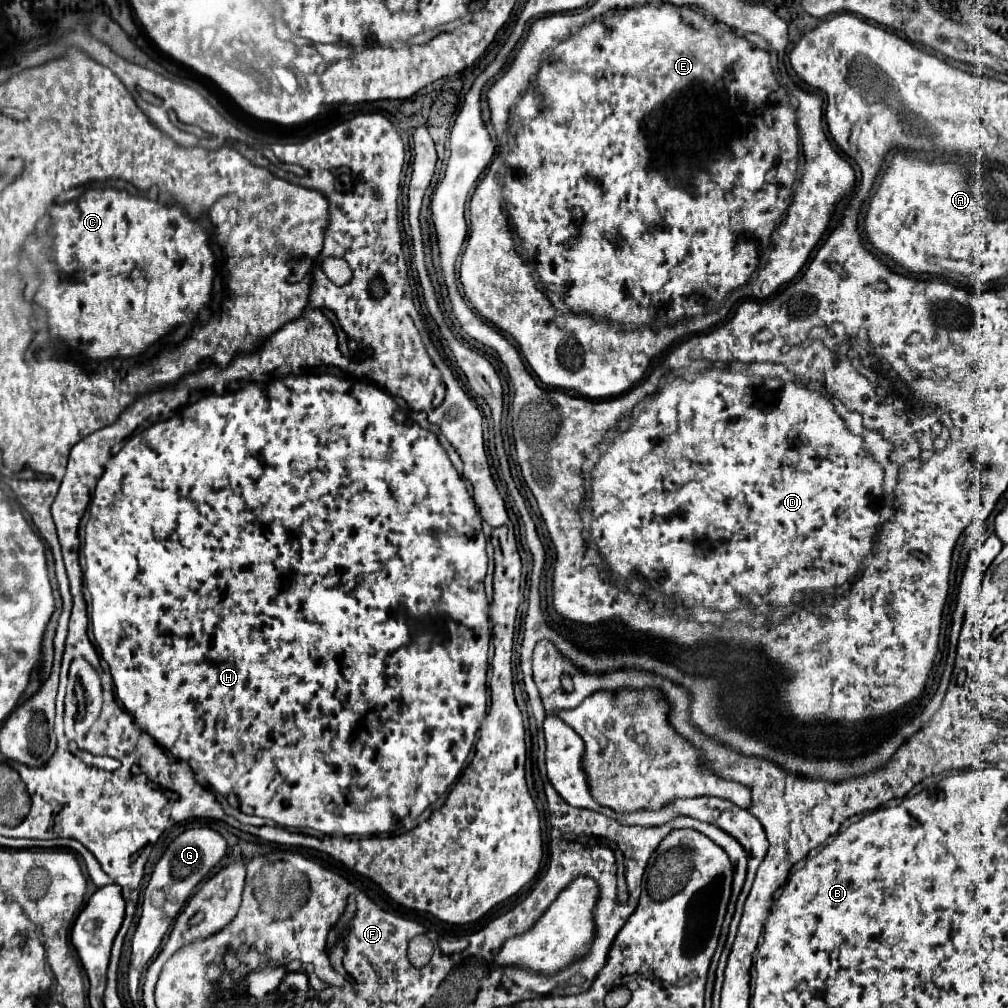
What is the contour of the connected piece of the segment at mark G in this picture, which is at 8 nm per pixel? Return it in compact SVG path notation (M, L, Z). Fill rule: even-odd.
M193 828L179 834L161 860L155 864L155 870L151 874L151 880L143 894L143 914L137 924L137 930L131 940L131 959L129 963L128 989L132 1001L140 1005L139 985L141 976L151 962L151 958L157 954L163 936L167 934L171 924L174 923L177 914L185 906L185 900L195 892L197 884L211 872L211 868L225 856L227 842L221 834L217 834L211 828Z

